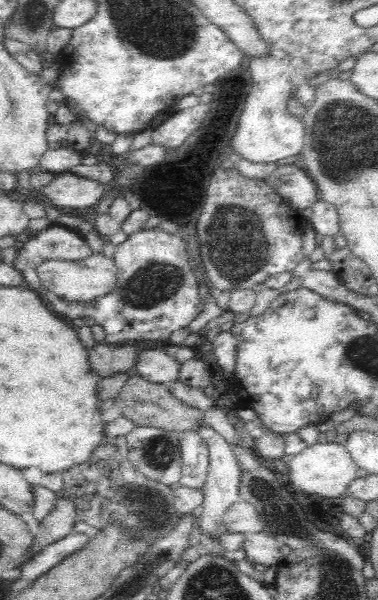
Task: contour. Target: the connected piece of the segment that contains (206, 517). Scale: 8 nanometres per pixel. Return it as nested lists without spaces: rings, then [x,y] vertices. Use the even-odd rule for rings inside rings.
[[[202,423],[197,428],[197,433],[204,439],[209,452],[207,475],[202,488],[204,500],[202,513],[199,517],[198,530],[208,537],[216,537],[216,534],[222,532],[222,522],[228,507],[240,500],[239,486],[241,472],[237,456],[231,449],[231,445],[222,435],[208,425],[208,423]]]

